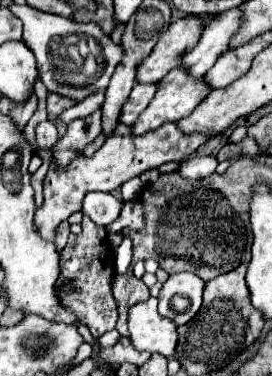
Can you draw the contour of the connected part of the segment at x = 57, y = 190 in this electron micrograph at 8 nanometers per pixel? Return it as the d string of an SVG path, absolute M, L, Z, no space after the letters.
M165 123L159 129L153 129L141 137L135 135L113 135L109 137L99 151L93 153L93 157L79 155L73 159L63 169L57 169L55 159L51 159L49 171L43 181L43 193L45 193L45 203L43 207L37 209L35 213L35 227L41 233L43 239L53 241L55 237L55 227L65 221L71 213L81 211L83 197L91 191L113 191L121 187L127 179L137 177L139 173L161 167L163 163L169 161L185 161L187 155L191 155L199 145L205 143L205 135L181 135L179 127L175 123Z

